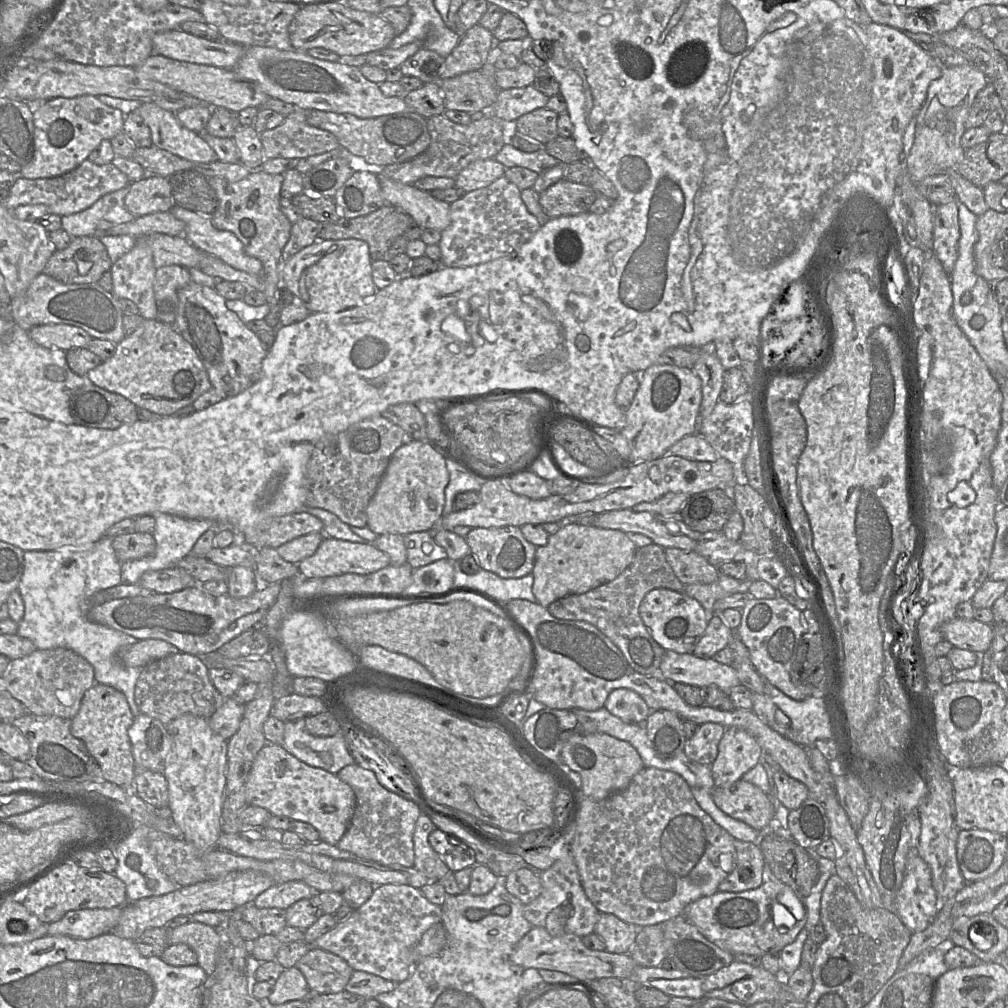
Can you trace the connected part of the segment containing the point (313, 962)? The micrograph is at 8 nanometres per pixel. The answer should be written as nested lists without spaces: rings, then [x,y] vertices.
[[[309,946],[296,967],[304,975],[311,994],[334,994],[344,991],[354,970],[341,957]]]

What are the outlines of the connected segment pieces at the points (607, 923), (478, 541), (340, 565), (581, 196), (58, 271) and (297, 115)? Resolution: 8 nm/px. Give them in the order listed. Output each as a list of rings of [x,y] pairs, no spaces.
[[[601,913],[594,933],[604,941],[607,952],[628,954],[635,942],[638,928],[613,914]]]
[[[520,527],[472,528],[465,539],[480,568],[502,578],[521,578],[532,573],[537,547],[525,539]]]
[[[326,537],[311,556],[299,564],[299,575],[316,578],[344,573],[369,574],[391,565],[389,556],[374,543]]]
[[[566,178],[540,193],[540,204],[549,218],[590,213],[597,197],[590,185],[575,183]]]
[[[80,236],[72,238],[67,248],[55,250],[42,273],[63,284],[97,283],[112,264],[97,237]]]
[[[296,108],[279,126],[259,134],[264,160],[302,159],[341,148],[331,132],[307,123],[306,111]]]

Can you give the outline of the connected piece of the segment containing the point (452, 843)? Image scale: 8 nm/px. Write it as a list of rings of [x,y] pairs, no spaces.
[[[440,829],[431,832],[428,840],[431,847],[440,855],[450,871],[456,872],[476,865],[473,850]]]

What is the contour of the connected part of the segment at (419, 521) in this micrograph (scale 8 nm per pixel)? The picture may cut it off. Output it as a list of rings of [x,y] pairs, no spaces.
[[[412,440],[390,458],[378,488],[367,506],[367,526],[377,535],[409,534],[432,529],[442,516],[445,488],[450,479],[450,458],[433,444]]]

